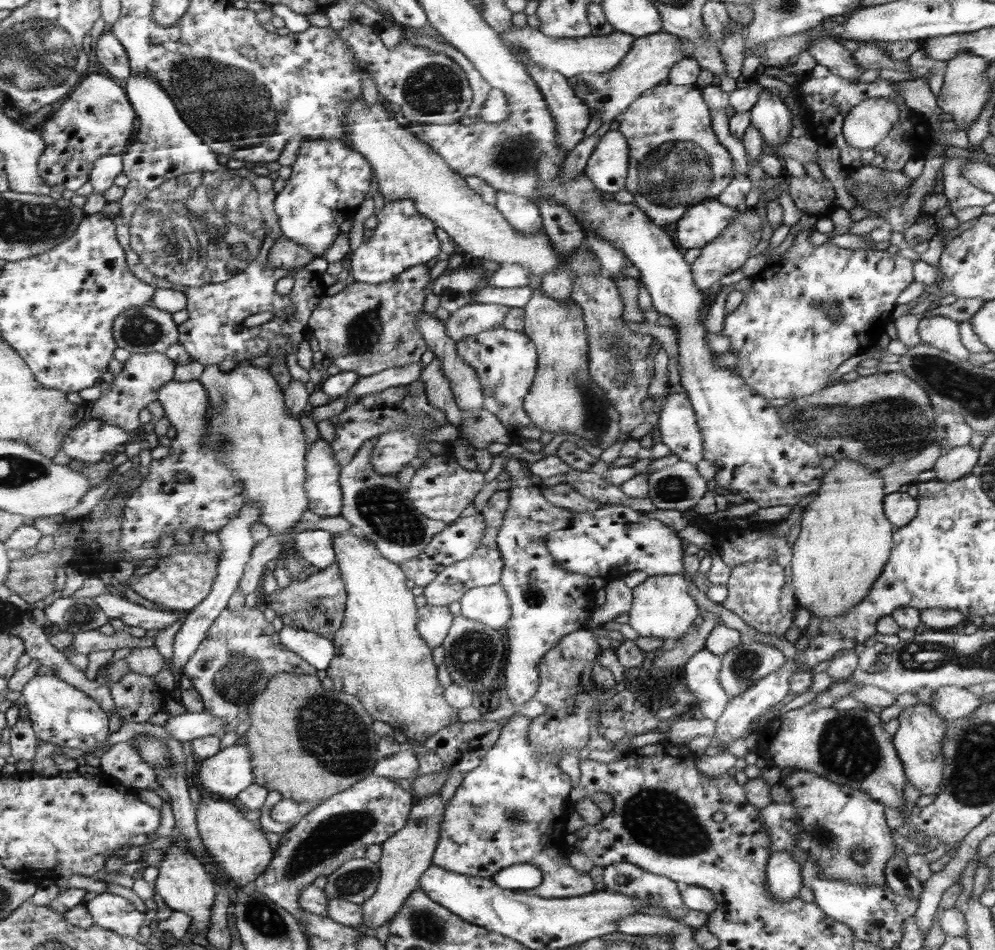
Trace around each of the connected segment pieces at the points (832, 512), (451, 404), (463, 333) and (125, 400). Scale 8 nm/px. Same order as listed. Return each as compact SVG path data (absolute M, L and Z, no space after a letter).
M843 458L823 473L823 480L816 499L802 513L801 531L791 548L793 558L789 571L798 606L809 610L811 615L822 621L846 614L868 596L890 558L894 528L883 507L887 493L882 473L878 469L867 468L858 460Z
M435 356L433 360L422 369L419 379L423 382L426 403L440 409L446 415L448 423L461 432L464 416L462 416L461 408L455 401L452 383L444 374L438 357Z
M468 303L456 312L451 312L443 321L445 331L456 341L478 334L483 330L492 330L503 326L509 307L502 304Z
M160 352L148 354L134 354L123 362L124 366L120 374L116 374L109 391L89 404L92 419L100 420L106 424L115 425L123 430L136 430L140 426L138 414L142 408L146 408L150 402L158 399L159 390L165 383L170 383L175 376L175 368L178 366L171 357Z

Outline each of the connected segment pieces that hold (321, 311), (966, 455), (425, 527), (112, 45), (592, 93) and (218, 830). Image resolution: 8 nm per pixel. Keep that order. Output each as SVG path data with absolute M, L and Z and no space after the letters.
M424 264L408 268L388 283L355 281L338 294L325 296L312 311L310 330L319 342L323 356L330 359L333 371L355 372L363 377L419 362L429 347L419 331L424 286L428 282L430 272Z
M971 445L957 446L938 457L933 466L935 478L944 482L960 480L972 472L979 461L979 449Z
M378 437L368 439L354 458L346 466L342 466L339 483L343 489L343 510L339 515L371 540L384 557L394 564L402 564L422 554L428 543L448 524L420 514L407 495L408 484L402 484L398 474L385 475L375 471L371 458L376 440Z
M105 31L94 42L93 52L98 68L125 85L132 72L124 45L112 33Z
M663 30L645 37L637 37L618 67L604 74L590 72L570 77L571 87L575 95L591 108L592 118L598 114L602 118L602 124L606 120L616 120L639 96L643 95L643 92L666 80L671 68L685 57L679 48L679 42L681 42L679 37Z
M202 793L196 811L197 829L208 854L226 871L230 883L242 888L248 882L255 881L270 866L275 854L272 854L270 842L256 828L253 822L244 818L244 814L226 799L214 800L210 794Z

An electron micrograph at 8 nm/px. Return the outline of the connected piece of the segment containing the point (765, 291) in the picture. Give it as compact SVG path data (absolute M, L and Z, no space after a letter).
M808 228L801 230L797 237L793 240L791 247L785 252L780 260L775 263L766 264L762 271L754 276L752 286L748 292L744 292L743 301L740 305L731 313L726 315L724 328L718 334L728 336L731 342L731 352L738 357L738 365L733 367L732 370L739 373L740 376L747 380L747 383L751 385L760 396L765 396L767 399L771 398L789 398L794 399L802 396L814 395L815 391L819 391L821 388L830 385L830 376L834 374L834 370L844 362L848 360L850 356L856 356L856 354L862 354L866 352L872 346L878 344L878 338L885 333L886 325L892 320L892 310L896 308L896 300L898 300L898 294L910 286L912 282L912 270L915 270L915 262L911 259L902 258L893 249L890 250L876 250L873 248L859 248L858 250L848 250L846 248L840 248L830 241L827 241L819 246L814 246L810 243L808 236L811 231L816 228Z

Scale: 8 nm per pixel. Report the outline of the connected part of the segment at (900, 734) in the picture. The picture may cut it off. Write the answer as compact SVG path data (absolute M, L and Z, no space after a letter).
M917 704L902 710L897 718L899 727L894 734L894 745L903 762L905 776L923 794L938 794L943 782L943 740L949 721L930 706Z

